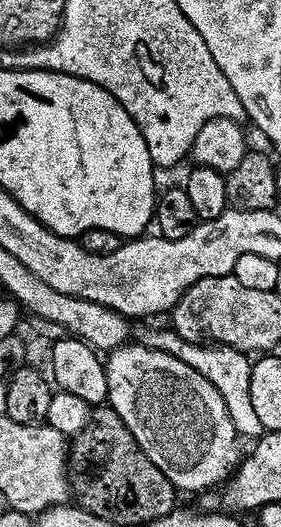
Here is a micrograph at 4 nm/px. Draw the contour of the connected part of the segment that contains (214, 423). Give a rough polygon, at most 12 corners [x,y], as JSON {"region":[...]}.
{"region":[[143,343],[105,359],[108,405],[176,490],[240,462],[222,395]]}

